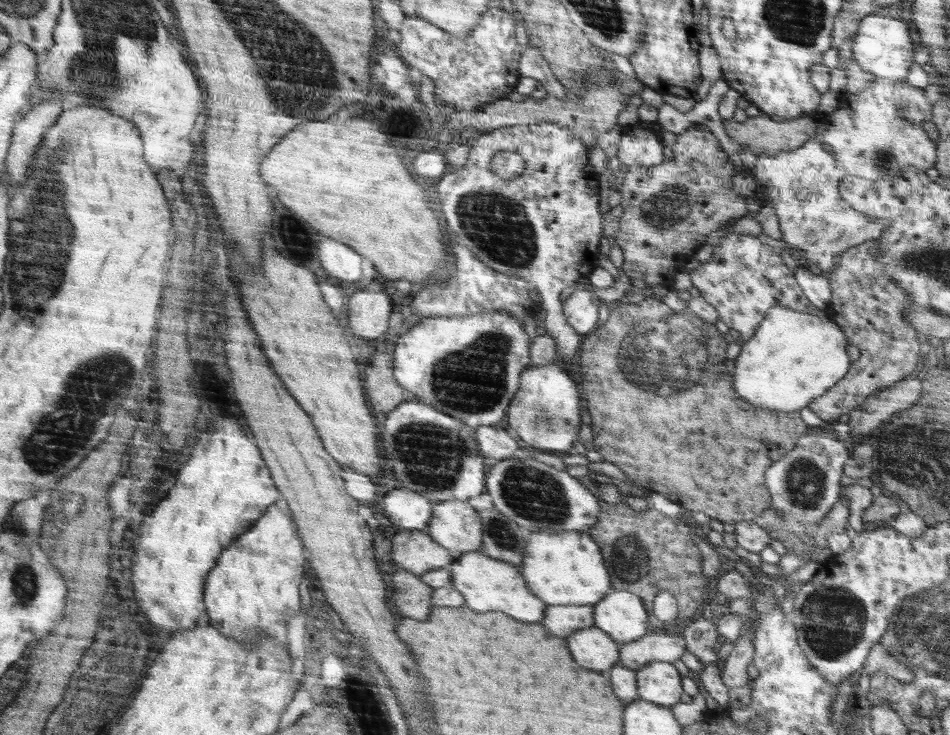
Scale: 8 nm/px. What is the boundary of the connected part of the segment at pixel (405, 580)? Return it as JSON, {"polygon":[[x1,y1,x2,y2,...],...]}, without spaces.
{"polygon":[[398,569,392,577,392,604,400,609,402,618,424,621,432,612,433,588,422,582,419,575]]}

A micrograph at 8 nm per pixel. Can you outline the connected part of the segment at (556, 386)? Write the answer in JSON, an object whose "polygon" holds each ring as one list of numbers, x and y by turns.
{"polygon":[[553,362,527,367,520,387,507,408,506,418,514,434,540,450,570,450,580,432,580,395,578,386,563,364]]}

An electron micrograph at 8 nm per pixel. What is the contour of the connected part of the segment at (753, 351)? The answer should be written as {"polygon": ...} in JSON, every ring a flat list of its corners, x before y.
{"polygon":[[776,305,764,317,755,335,744,343,740,354,735,358,736,391,740,397,758,407,784,412,800,411,812,403,812,400,824,395,824,392,834,387,839,380,844,379,851,370,852,360,846,351,848,344,850,341,844,331,835,319,828,318,825,310,816,307,816,311,804,313,784,305]]}

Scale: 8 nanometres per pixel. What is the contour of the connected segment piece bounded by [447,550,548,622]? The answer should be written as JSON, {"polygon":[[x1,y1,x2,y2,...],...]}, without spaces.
{"polygon":[[480,550,462,554,458,559,447,565,452,573,452,585,456,587,470,606,476,612,488,612,488,610,502,610,510,616,516,616,516,620,524,622,540,622,547,612,547,602,536,597,528,589,520,566,508,563,508,561,496,560,494,557,482,553]]}

